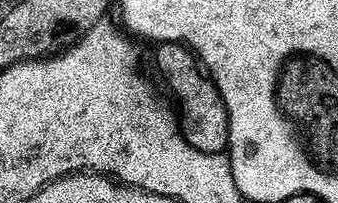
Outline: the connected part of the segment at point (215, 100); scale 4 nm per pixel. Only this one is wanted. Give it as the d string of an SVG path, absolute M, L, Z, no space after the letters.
M162 42L155 47L156 70L170 93L176 97L180 131L198 152L222 154L228 148L228 113L218 88L202 69L197 57L182 42Z

